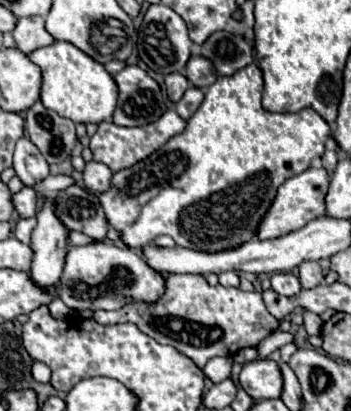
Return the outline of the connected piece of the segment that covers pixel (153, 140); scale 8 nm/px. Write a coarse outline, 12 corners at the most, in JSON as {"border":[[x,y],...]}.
{"border":[[176,110],[140,128],[98,124],[96,162],[112,172],[148,158],[186,128]]}

